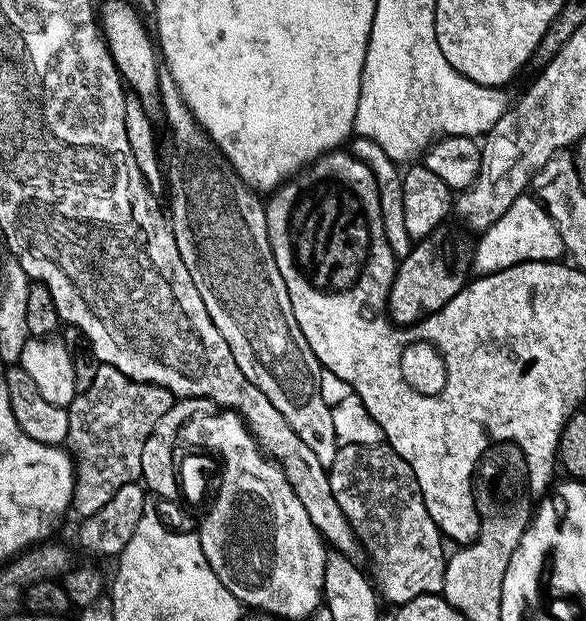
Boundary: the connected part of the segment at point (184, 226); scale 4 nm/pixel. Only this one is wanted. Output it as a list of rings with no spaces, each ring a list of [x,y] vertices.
[[[166,71],[160,72],[157,78],[157,101],[161,109],[163,105],[163,117],[167,120],[165,189],[168,194],[171,192],[169,224],[177,251],[181,251],[181,260],[189,271],[189,279],[197,283],[197,291],[201,291],[201,299],[205,299],[205,311],[209,319],[213,319],[217,331],[221,331],[225,343],[229,343],[229,351],[233,351],[233,359],[237,359],[241,375],[245,375],[245,379],[249,379],[249,383],[258,387],[265,399],[269,399],[269,403],[281,411],[285,423],[293,427],[301,443],[305,443],[305,447],[317,455],[317,460],[330,467],[340,447],[333,431],[331,405],[319,390],[321,366],[309,343],[305,343],[305,335],[301,335],[297,319],[293,319],[293,303],[289,303],[289,291],[285,291],[281,271],[277,271],[277,259],[269,243],[264,202],[256,190],[250,189],[236,175],[223,152],[211,142],[210,135],[197,123],[184,103],[177,83]]]

